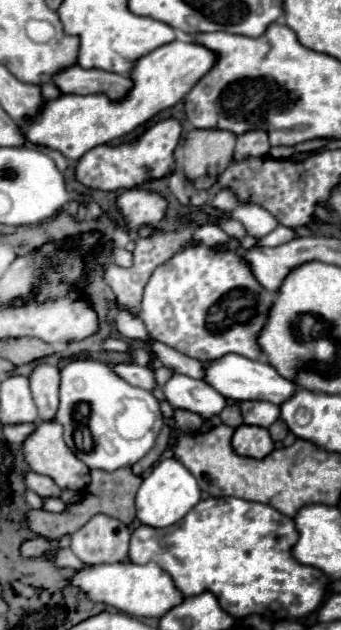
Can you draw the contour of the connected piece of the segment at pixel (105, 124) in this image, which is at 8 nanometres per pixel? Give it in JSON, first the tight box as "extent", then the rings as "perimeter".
{"extent":[21,41,219,161],"perimeter":[[[171,41],[137,61],[129,75],[135,87],[123,101],[109,101],[105,95],[63,95],[55,101],[47,101],[41,115],[31,123],[21,125],[21,129],[27,141],[57,149],[69,161],[79,161],[79,157],[83,157],[89,149],[123,137],[135,127],[147,123],[159,111],[173,107],[217,61],[219,53],[201,43]]]}

